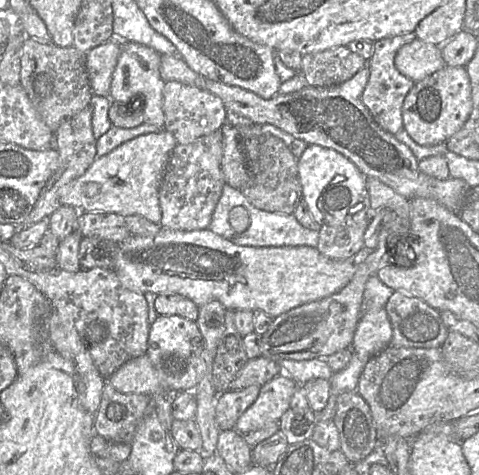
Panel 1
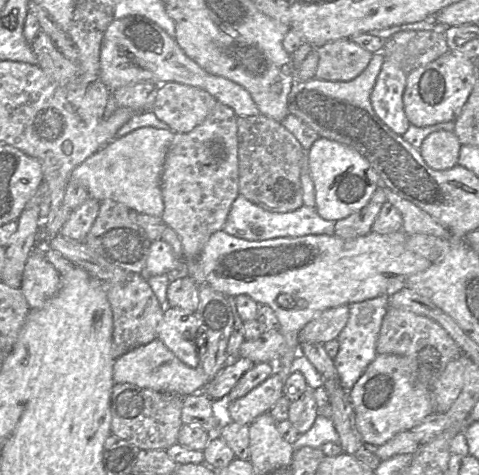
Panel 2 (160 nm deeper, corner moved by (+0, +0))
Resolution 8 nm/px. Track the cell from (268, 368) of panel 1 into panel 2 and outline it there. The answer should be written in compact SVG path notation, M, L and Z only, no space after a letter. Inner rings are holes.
M242 357L230 361L206 384L202 391L213 400L228 395L244 373L254 364L251 360Z

